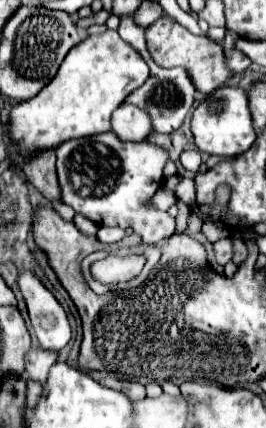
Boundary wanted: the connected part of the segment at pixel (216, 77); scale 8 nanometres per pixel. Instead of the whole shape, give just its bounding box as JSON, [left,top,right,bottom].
[146,16,232,94]

